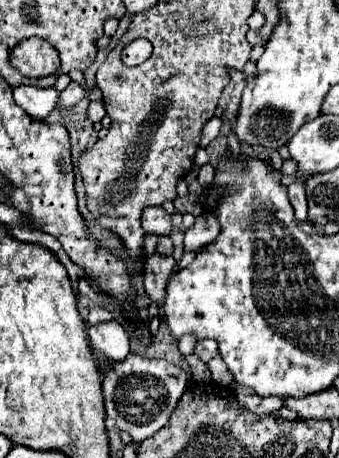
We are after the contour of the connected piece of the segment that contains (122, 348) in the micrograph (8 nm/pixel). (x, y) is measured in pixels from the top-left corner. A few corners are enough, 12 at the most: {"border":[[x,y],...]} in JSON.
{"border":[[116,320],[88,330],[100,366],[122,362],[130,338]]}

